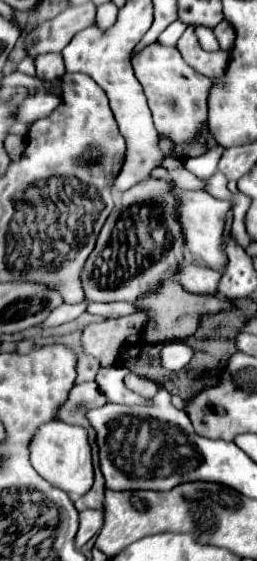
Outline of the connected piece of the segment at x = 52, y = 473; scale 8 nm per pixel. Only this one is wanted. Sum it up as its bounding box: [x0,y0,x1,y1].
[30,420,94,494]

